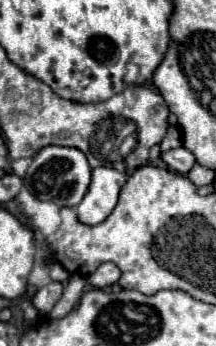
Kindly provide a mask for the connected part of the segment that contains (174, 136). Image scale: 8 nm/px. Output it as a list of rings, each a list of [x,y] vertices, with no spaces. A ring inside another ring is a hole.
[[[169,126],[167,136],[165,136],[165,140],[161,142],[161,152],[167,152],[167,150],[179,148],[179,146],[181,146],[181,132],[179,132],[177,126]]]

